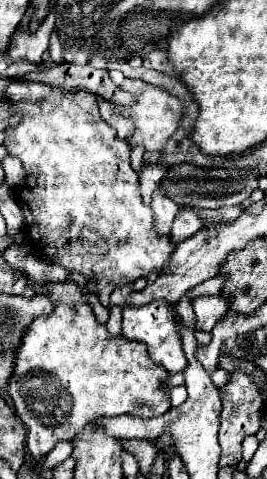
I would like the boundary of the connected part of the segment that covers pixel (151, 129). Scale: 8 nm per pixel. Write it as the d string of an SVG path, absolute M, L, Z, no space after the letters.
M129 80L125 84L127 84L127 92L131 92L135 96L135 104L133 106L119 106L119 104L115 104L115 108L121 108L121 112L125 112L125 116L129 116L135 122L135 128L129 134L129 144L131 146L141 144L149 152L161 150L165 146L165 142L173 136L173 132L177 130L177 126L181 122L181 116L183 116L181 100L171 96L169 92L165 92L165 90L157 88L157 86L145 84L141 80Z

